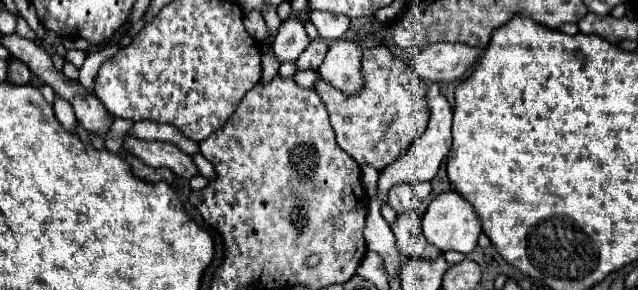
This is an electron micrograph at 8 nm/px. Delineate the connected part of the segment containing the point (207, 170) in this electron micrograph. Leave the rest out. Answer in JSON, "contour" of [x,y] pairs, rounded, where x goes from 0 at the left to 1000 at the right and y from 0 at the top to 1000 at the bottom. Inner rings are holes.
{"contour":[[[306,528],[303,534],[306,541],[306,562],[312,569],[312,597],[318,603],[318,610],[324,610],[324,617],[331,617],[334,610],[334,597],[337,597],[337,583],[334,583],[334,569],[315,534],[315,528]]]}

